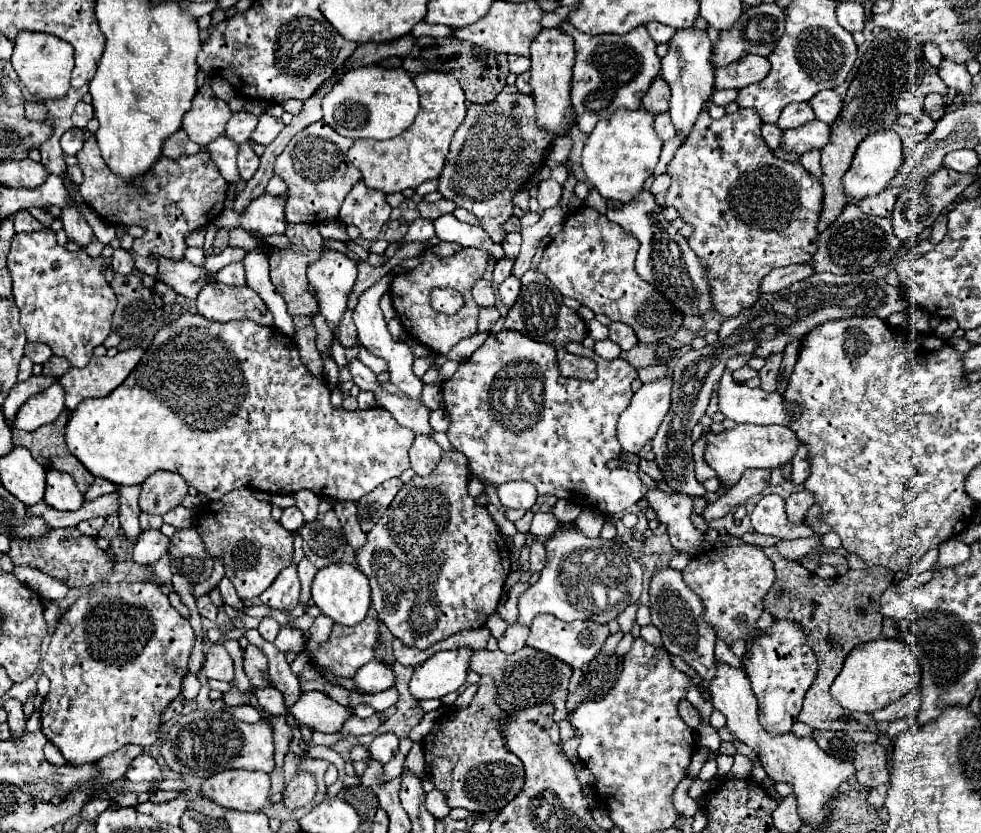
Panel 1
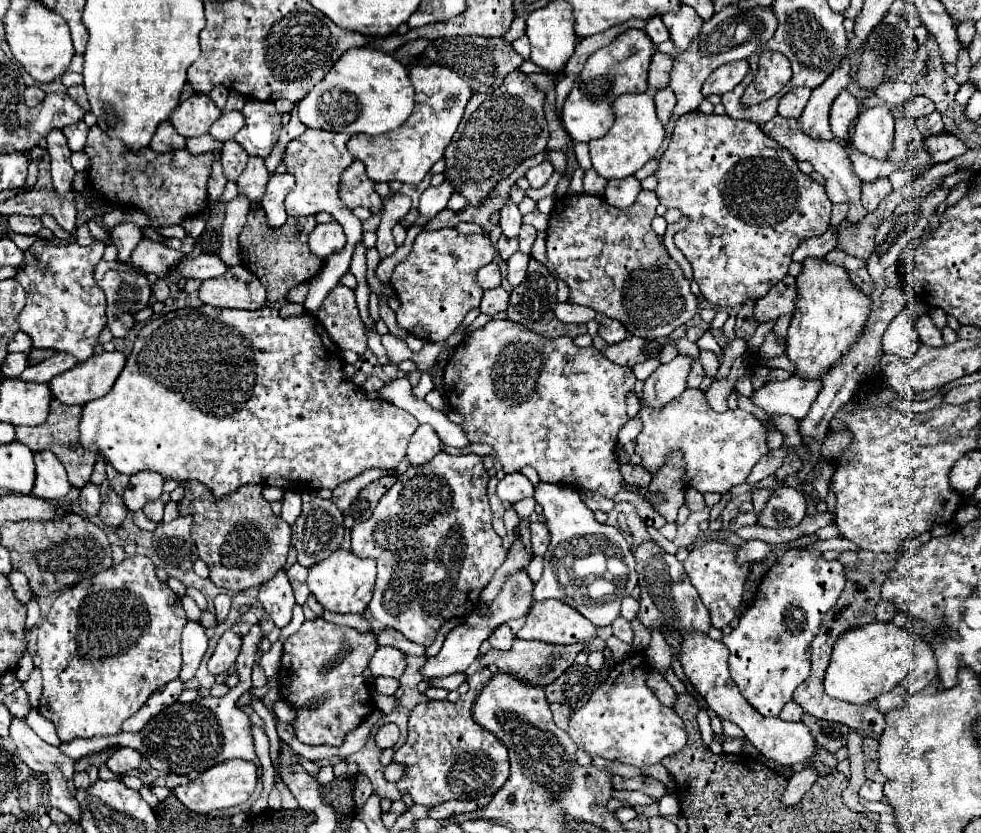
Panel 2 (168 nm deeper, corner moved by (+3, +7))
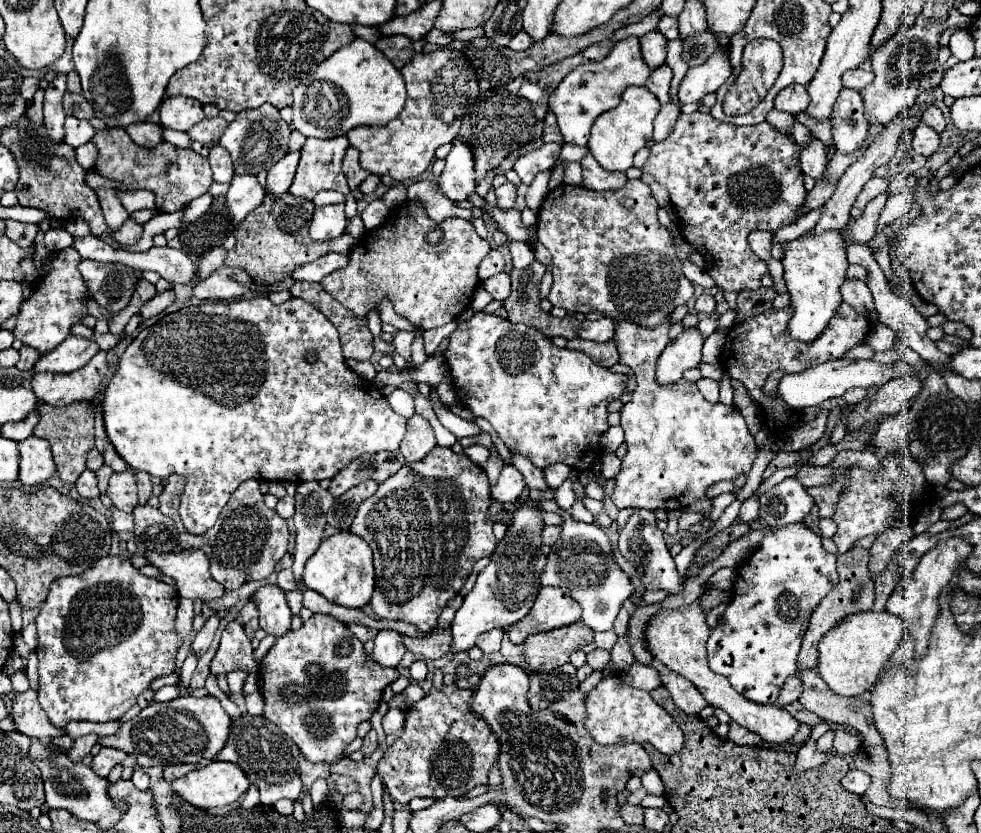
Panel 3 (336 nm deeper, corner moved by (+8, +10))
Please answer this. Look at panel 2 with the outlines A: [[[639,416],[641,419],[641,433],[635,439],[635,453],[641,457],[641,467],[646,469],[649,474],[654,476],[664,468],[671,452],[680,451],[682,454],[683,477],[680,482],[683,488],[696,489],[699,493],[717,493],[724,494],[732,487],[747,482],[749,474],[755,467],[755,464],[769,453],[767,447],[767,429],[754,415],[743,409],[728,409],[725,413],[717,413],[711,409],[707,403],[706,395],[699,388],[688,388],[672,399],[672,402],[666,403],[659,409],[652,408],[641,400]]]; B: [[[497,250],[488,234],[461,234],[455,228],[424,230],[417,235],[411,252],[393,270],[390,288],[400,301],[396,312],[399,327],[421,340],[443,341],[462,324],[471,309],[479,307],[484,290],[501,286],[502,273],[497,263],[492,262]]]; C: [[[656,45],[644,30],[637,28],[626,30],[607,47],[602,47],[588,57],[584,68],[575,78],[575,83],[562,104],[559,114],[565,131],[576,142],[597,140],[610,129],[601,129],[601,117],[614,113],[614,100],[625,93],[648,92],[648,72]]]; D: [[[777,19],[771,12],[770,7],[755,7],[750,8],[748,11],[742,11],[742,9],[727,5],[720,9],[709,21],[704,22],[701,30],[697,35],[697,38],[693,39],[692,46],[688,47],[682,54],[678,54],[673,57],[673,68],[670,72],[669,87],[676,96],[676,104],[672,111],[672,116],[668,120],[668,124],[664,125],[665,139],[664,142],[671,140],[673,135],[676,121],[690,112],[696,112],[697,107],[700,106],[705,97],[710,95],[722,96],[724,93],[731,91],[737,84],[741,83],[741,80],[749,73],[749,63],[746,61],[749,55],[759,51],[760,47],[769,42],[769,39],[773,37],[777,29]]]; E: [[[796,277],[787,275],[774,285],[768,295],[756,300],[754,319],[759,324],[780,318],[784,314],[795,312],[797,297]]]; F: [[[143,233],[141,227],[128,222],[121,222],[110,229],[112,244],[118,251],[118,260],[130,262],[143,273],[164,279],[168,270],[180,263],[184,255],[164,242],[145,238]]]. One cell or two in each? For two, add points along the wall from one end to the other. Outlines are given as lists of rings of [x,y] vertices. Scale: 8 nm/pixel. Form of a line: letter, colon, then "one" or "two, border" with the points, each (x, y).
A: one
B: two, border (492, 262), (482, 265), (476, 271), (477, 284), (483, 290)
C: one
D: two, border (745, 60), (731, 60), (713, 70), (702, 83), (700, 93), (704, 97)
E: one
F: two, border (144, 238), (132, 249), (130, 261)

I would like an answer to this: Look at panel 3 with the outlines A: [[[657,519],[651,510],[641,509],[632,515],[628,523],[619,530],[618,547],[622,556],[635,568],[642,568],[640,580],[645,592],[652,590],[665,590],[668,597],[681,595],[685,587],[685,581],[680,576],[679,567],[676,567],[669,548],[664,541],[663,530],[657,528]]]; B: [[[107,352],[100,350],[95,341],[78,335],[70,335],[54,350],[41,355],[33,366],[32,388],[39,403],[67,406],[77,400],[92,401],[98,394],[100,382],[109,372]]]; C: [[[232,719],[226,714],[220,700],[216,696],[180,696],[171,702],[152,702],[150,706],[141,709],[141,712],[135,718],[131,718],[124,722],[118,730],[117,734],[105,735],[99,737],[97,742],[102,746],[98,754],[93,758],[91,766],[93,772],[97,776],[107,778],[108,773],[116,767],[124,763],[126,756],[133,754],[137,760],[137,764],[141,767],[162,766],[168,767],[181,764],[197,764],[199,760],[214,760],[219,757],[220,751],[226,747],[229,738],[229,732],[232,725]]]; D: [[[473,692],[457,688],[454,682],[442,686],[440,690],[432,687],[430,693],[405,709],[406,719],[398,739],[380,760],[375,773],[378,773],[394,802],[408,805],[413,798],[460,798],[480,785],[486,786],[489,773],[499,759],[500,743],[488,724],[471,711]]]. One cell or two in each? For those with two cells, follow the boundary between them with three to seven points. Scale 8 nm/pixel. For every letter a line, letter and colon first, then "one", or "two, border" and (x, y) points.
A: one
B: two, border (99, 349), (86, 363), (75, 370), (67, 373), (40, 371), (34, 374)
C: two, border (102, 747), (117, 747), (129, 754)
D: one

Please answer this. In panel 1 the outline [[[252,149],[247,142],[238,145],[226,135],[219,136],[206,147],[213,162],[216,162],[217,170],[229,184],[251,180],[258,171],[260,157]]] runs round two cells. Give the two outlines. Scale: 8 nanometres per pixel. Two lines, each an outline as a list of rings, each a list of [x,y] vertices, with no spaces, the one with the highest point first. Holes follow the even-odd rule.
[[[226,135],[219,136],[215,142],[210,142],[206,147],[206,151],[212,156],[213,162],[216,162],[217,170],[220,170],[220,174],[229,184],[236,184],[242,180],[237,169],[238,147],[238,143],[232,141],[232,138],[227,138]]]
[[[247,142],[239,145],[237,150],[237,169],[242,180],[251,180],[258,171],[260,157]]]

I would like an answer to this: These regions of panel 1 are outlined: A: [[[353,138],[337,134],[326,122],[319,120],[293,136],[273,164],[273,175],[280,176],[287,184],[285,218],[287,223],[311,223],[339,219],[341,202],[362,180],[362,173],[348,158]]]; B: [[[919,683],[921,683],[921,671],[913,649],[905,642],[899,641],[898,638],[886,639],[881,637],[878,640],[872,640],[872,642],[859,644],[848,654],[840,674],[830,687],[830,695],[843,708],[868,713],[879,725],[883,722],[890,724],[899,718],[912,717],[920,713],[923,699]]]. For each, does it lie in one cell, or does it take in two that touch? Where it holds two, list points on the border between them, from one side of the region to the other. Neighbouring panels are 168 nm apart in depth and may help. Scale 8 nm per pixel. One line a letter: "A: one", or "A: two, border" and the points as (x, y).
A: one
B: two, border (918, 687), (911, 689), (898, 699), (877, 709), (871, 715)

